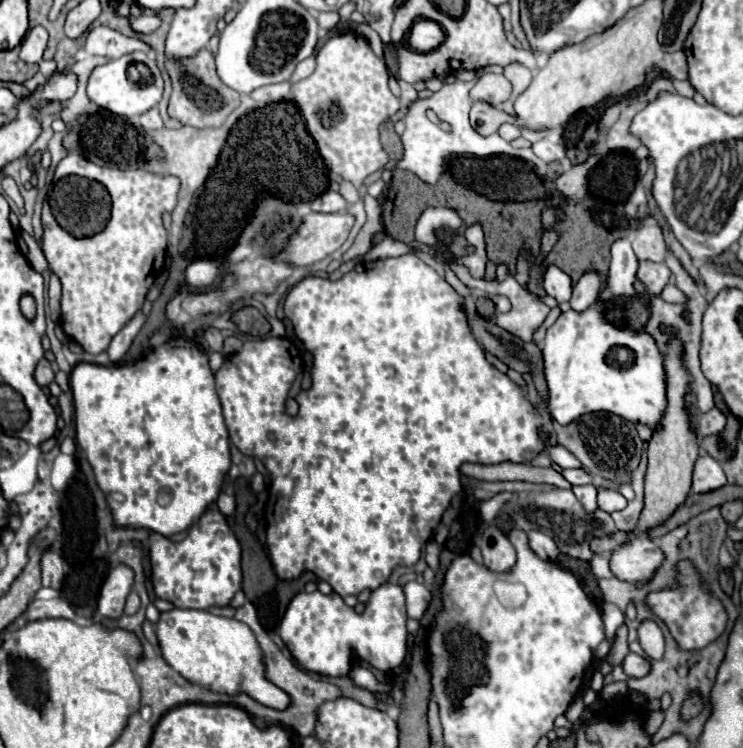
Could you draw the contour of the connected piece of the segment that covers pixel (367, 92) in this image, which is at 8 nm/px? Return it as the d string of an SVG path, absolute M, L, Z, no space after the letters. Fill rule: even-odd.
M342 33L324 41L316 51L314 73L294 83L292 91L330 171L360 189L368 175L384 169L390 157L380 143L380 125L400 109L400 103L388 87L384 61L374 55L364 37Z

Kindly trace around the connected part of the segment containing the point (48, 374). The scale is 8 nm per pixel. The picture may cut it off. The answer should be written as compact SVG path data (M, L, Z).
M40 359L40 363L36 365L36 371L34 371L34 379L40 387L46 387L52 379L54 379L54 371L50 369L50 363L46 359Z

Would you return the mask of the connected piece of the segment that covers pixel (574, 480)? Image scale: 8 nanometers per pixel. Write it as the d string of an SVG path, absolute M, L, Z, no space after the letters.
M578 467L578 469L564 469L562 475L572 483L572 485L586 485L586 483L594 483L594 477L584 469L584 467Z

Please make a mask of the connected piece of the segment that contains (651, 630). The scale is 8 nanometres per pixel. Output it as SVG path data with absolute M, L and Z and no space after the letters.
M644 619L640 623L638 639L650 659L660 659L664 655L664 635L654 619Z

